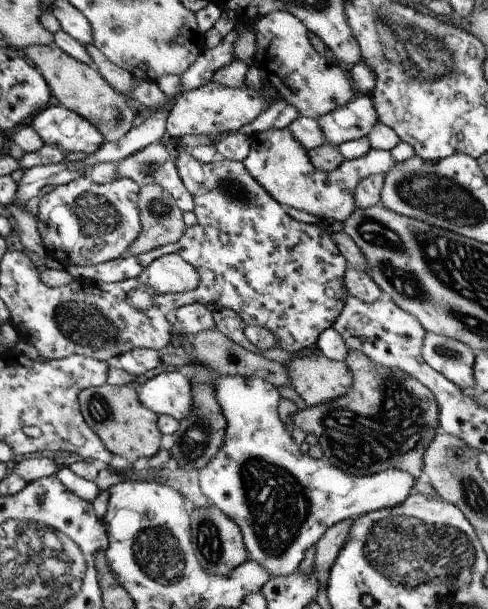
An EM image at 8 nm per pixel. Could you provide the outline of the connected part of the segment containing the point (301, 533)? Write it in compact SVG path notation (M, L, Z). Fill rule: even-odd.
M217 375L212 385L226 422L225 436L211 460L198 470L198 487L211 505L240 528L248 558L264 566L270 576L286 575L297 569L306 550L314 546L332 524L402 503L419 479L403 469L385 469L357 477L345 474L324 458L314 459L309 453L302 454L279 420L277 405L281 396L278 390L262 378Z

